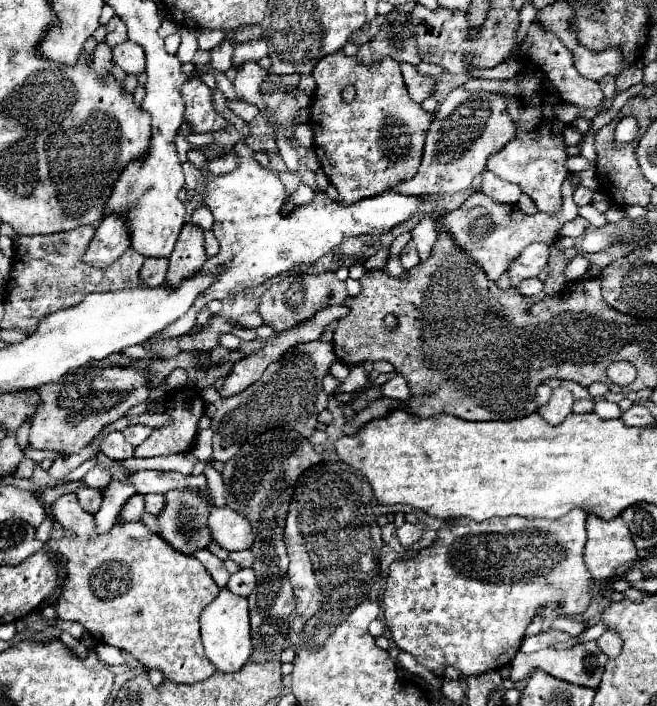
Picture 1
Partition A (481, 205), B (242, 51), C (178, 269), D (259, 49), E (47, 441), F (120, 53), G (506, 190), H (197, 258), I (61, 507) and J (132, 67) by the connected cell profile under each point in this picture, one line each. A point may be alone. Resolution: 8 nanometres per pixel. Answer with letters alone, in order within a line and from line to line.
A
B D
C H
E
F J
G
I

